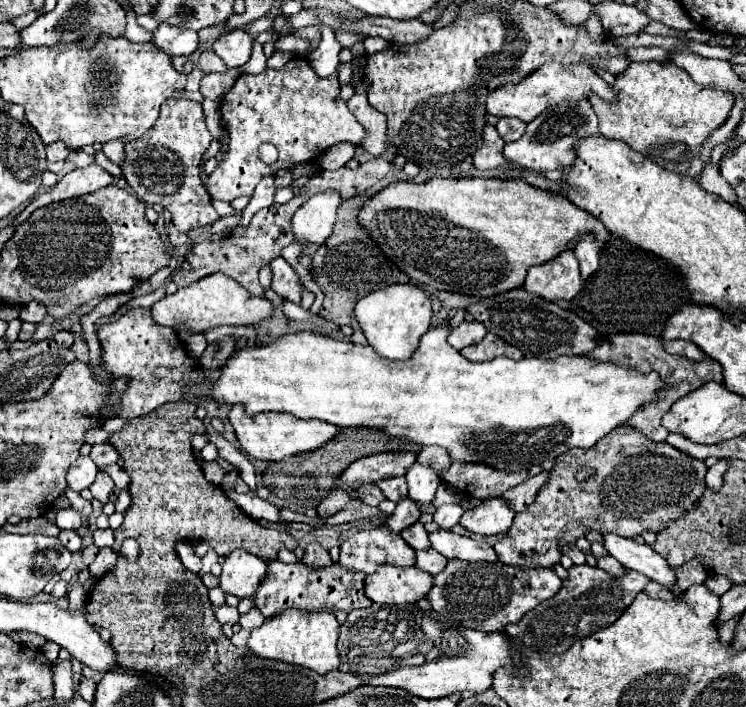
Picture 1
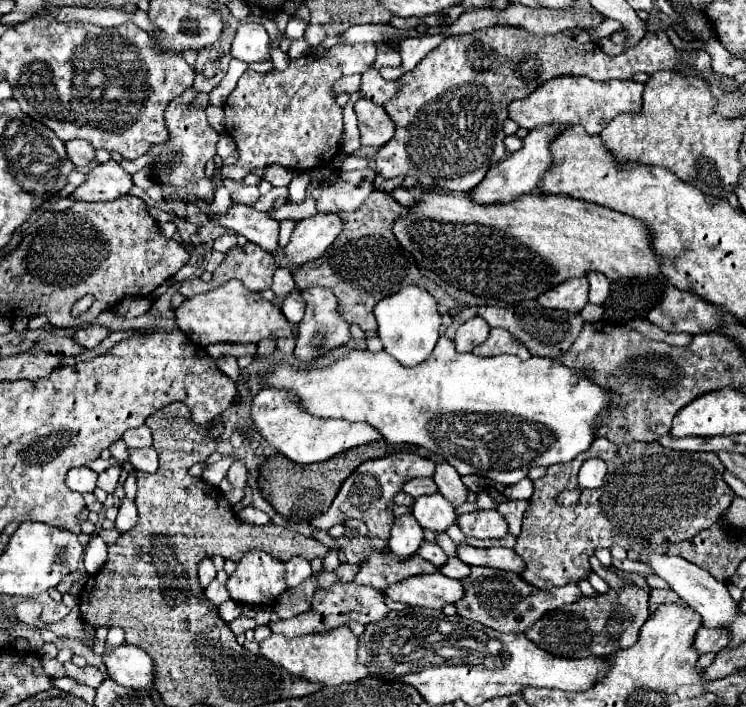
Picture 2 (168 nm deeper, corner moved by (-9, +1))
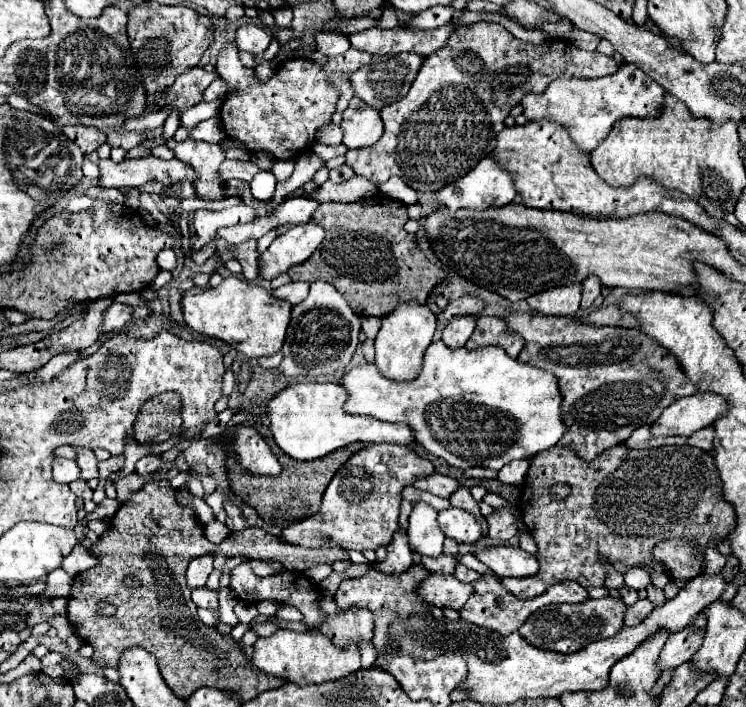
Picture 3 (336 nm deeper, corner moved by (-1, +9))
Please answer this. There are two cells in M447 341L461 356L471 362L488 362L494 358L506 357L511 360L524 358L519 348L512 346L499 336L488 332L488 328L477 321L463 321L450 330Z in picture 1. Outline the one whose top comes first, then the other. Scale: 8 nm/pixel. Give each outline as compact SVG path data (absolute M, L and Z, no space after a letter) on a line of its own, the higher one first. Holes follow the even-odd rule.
M463 321L459 326L450 330L447 341L452 348L461 351L463 348L467 348L467 346L473 346L481 342L487 333L488 328L477 321Z
M488 332L485 338L474 344L467 346L460 351L461 356L471 362L488 362L494 358L506 357L511 360L521 360L524 358L519 348L512 346L507 341L502 340L499 336Z

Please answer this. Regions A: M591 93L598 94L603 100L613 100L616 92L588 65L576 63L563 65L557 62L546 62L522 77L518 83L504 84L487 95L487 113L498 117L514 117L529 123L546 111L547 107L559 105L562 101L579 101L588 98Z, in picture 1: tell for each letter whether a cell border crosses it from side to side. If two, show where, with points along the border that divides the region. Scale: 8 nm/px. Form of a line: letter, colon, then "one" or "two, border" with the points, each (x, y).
A: one

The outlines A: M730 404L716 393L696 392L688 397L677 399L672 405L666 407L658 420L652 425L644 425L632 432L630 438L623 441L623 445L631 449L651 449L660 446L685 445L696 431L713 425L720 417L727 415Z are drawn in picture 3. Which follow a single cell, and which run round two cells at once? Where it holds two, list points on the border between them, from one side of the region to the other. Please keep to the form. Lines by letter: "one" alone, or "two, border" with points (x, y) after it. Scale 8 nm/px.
A: two, border (650, 425), (649, 430), (655, 436), (688, 436)

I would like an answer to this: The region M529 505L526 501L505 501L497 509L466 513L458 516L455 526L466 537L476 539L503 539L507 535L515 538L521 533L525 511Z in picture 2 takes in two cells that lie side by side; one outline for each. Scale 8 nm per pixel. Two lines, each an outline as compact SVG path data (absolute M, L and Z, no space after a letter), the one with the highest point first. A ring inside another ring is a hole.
M529 500L526 501L505 501L498 504L497 509L499 515L502 515L502 518L505 519L505 522L508 524L508 533L509 535L518 537L521 533L523 518L525 511L529 505Z
M477 510L474 513L462 514L458 516L455 526L464 534L465 538L503 539L509 535L508 524L495 510Z

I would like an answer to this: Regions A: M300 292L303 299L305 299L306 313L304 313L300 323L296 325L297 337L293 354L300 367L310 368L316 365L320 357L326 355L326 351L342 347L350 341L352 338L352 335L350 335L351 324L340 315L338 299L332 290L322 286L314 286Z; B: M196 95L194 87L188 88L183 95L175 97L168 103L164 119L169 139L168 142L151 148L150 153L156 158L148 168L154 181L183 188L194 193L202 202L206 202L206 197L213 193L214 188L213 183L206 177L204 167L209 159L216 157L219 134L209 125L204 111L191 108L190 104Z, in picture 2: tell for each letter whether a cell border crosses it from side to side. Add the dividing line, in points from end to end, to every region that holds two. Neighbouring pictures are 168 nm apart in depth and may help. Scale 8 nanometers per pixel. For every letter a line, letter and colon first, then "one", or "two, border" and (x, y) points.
A: one
B: one

